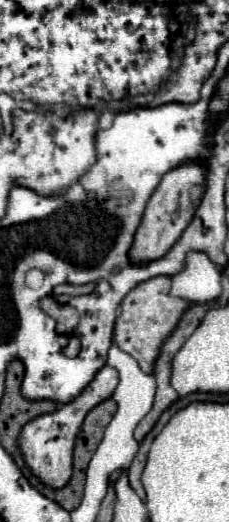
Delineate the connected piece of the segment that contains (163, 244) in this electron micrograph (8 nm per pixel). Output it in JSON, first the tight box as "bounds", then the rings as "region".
{"bounds":[129,163,205,265],"region":[[[185,163],[173,171],[169,171],[159,187],[155,189],[155,193],[151,195],[143,221],[135,233],[133,245],[129,249],[129,261],[133,265],[143,265],[155,259],[161,259],[181,237],[181,233],[185,231],[185,227],[191,223],[195,209],[199,205],[199,199],[193,199],[191,191],[193,189],[203,189],[205,187],[205,169],[201,169],[199,163]]]}

